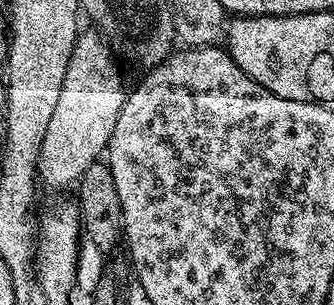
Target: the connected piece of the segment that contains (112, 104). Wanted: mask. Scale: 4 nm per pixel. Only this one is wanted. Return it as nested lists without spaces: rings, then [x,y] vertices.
[[[83,30],[74,43],[72,57],[68,61],[68,73],[64,73],[64,85],[60,85],[60,98],[56,101],[52,121],[48,121],[48,133],[44,133],[44,141],[40,145],[37,182],[42,187],[73,188],[84,169],[103,158],[110,145],[112,129],[116,129],[116,117],[120,117],[120,109],[128,94],[128,87],[122,84],[122,75],[114,64],[116,59],[106,40],[97,30],[89,30]]]

